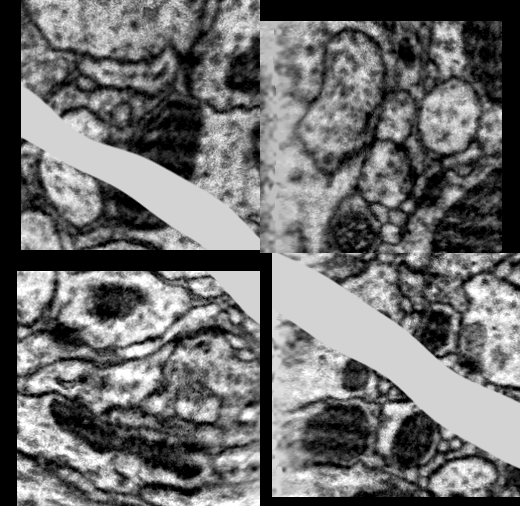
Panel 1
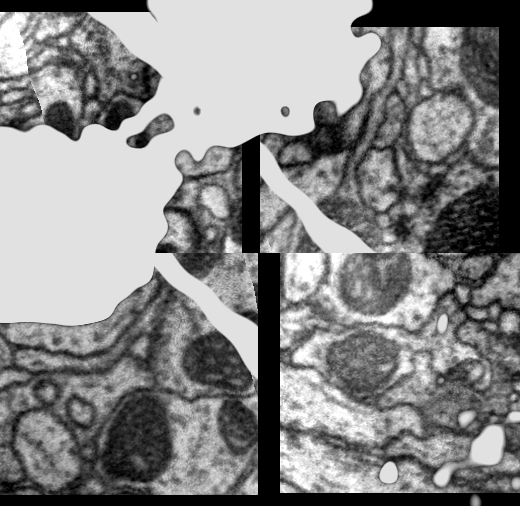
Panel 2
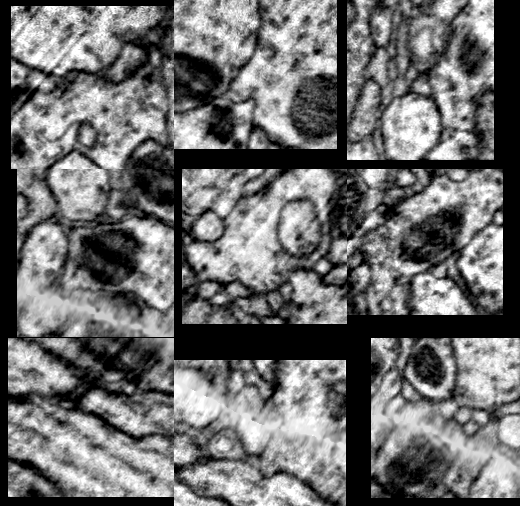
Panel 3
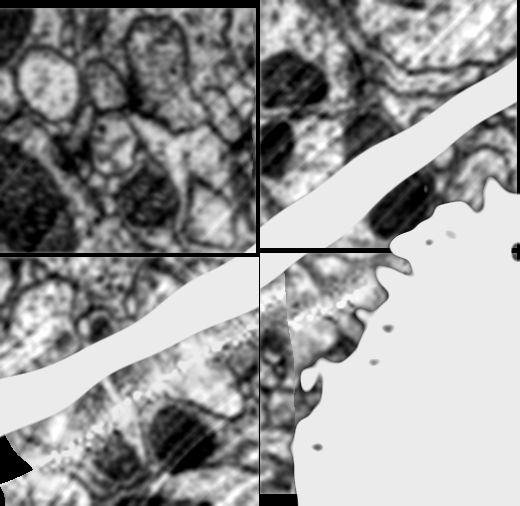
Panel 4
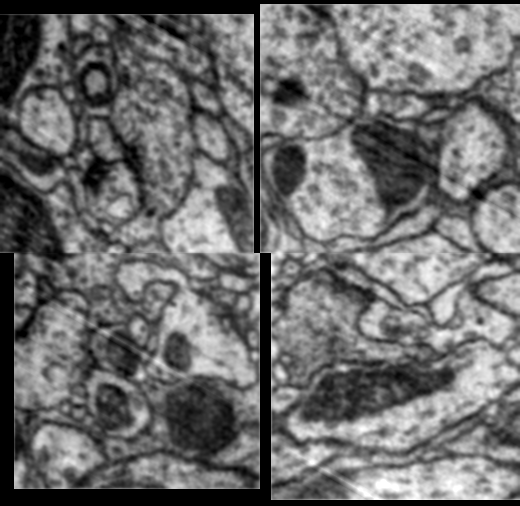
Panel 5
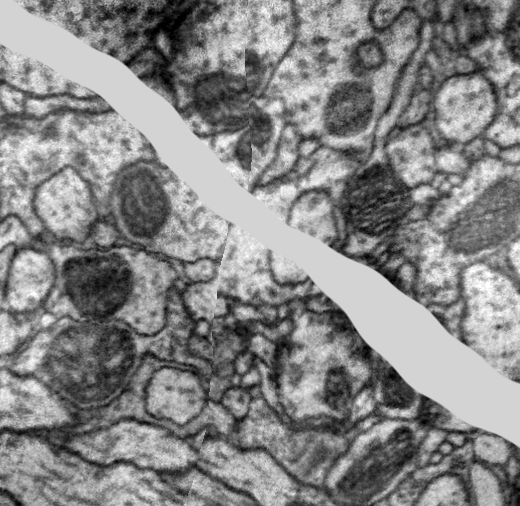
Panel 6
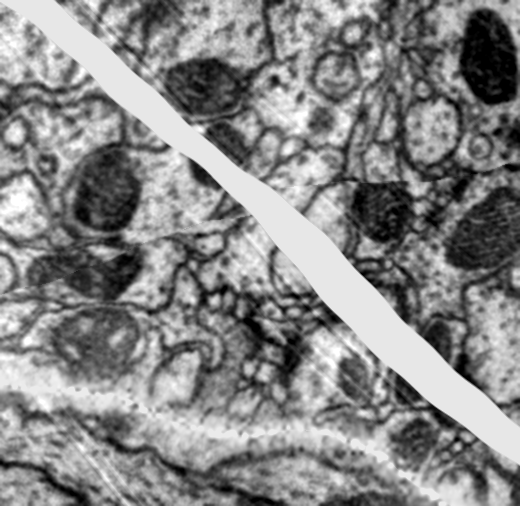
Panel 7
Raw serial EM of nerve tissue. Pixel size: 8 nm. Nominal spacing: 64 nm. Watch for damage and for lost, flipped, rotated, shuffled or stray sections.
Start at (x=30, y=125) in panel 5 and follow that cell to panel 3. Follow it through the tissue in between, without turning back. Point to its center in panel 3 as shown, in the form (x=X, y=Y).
(x=412, y=123)

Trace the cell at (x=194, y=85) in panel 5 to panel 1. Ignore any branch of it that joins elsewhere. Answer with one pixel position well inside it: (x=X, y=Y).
(x=209, y=165)

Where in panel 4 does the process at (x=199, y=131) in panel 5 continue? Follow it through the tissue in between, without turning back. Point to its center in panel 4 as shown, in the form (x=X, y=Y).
(x=227, y=124)

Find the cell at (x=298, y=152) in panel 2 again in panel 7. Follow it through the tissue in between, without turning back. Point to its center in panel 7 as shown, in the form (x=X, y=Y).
(x=291, y=147)

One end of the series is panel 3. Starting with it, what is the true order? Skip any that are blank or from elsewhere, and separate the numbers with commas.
3, 6, 7, 2, 4, 1, 5

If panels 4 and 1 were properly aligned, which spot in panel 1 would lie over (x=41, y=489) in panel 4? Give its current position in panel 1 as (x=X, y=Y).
(x=480, y=479)

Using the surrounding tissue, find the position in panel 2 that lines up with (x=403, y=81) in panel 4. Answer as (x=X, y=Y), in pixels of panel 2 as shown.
(x=103, y=362)

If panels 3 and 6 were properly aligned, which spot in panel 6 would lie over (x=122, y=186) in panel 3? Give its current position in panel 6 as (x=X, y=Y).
(x=110, y=214)

